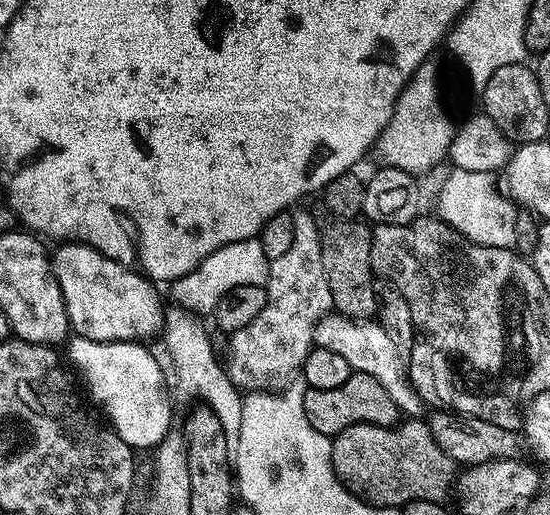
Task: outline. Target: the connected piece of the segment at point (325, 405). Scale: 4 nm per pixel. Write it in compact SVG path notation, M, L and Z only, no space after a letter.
M354 372L347 378L347 382L343 382L343 386L335 386L335 390L309 388L303 398L303 410L307 422L311 422L311 426L319 430L319 434L330 438L359 423L391 428L399 420L395 402L391 402L391 394L387 394L387 390L383 390L383 386L379 386L375 378L362 372Z

